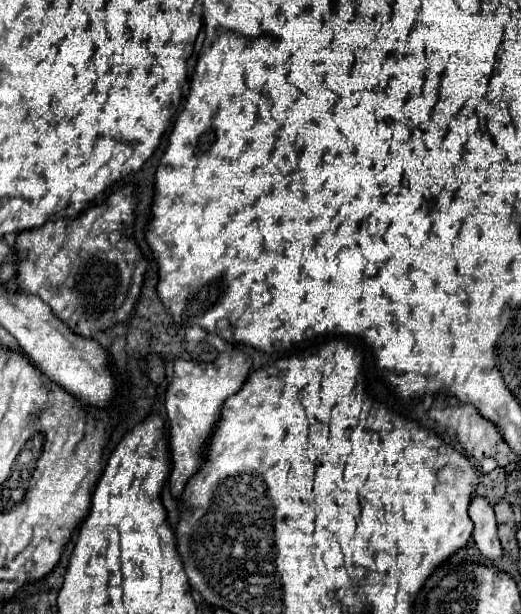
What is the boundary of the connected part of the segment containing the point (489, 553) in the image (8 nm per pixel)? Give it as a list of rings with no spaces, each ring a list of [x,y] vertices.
[[[476,495],[470,503],[470,519],[474,523],[474,541],[482,557],[492,563],[500,561],[504,555],[504,549],[496,535],[496,519],[494,519],[492,505],[486,499]]]

